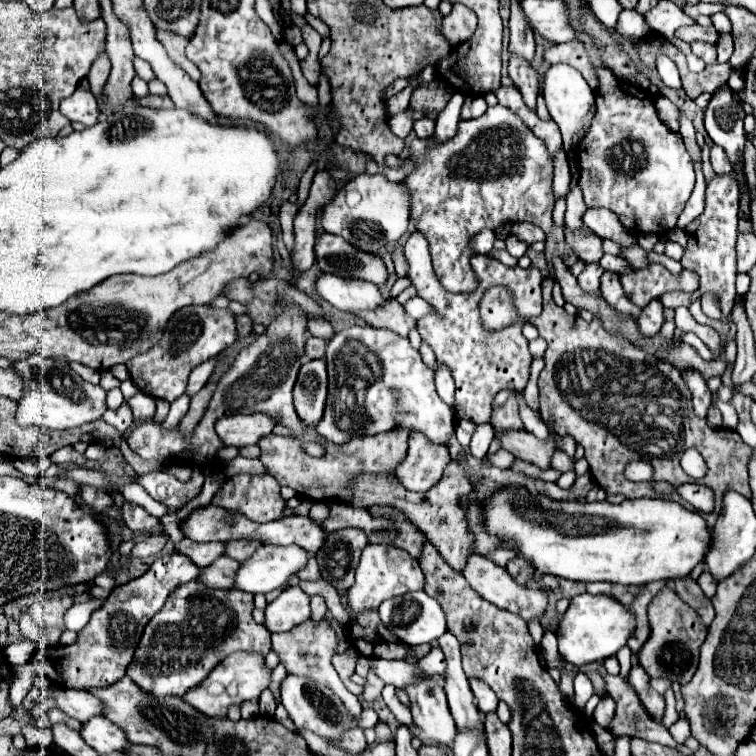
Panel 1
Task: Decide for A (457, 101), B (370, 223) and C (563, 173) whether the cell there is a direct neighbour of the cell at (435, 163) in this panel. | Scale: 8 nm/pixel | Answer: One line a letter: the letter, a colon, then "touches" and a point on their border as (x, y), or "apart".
A: touches (448, 139)
B: touches (410, 198)
C: touches (552, 178)

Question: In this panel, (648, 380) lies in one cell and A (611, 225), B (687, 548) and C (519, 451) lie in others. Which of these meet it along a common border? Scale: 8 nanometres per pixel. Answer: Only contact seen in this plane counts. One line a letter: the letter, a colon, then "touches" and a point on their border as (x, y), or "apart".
A: apart
B: touches (641, 497)
C: touches (553, 424)

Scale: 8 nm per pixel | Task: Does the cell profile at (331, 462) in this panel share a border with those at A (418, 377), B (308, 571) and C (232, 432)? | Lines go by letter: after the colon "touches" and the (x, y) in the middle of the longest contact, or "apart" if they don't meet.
A: touches (358, 435)
B: apart
C: touches (264, 437)

